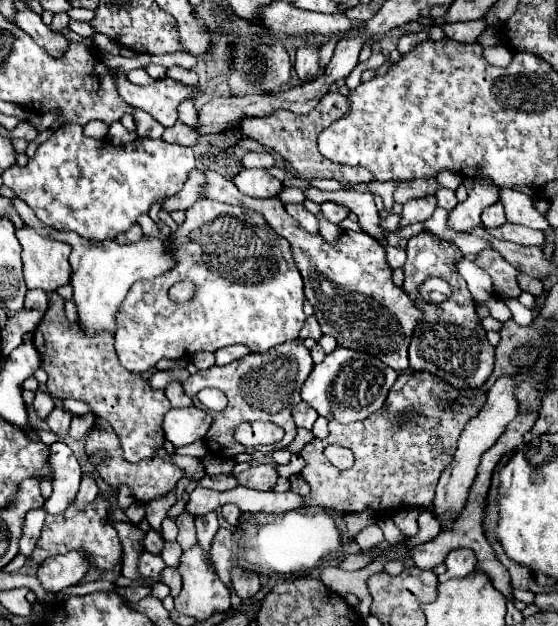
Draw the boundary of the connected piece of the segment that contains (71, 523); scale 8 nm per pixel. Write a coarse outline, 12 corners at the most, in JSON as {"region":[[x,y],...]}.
{"region":[[98,495],[64,515],[46,515],[32,559],[82,551],[92,567],[122,561],[108,521],[112,501]]}

